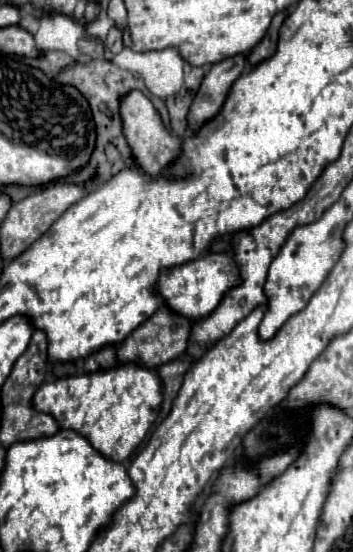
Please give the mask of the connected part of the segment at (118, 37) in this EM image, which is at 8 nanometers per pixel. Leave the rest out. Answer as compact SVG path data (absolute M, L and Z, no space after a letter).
M112 29L112 31L108 33L106 41L104 41L104 47L106 47L110 53L122 51L122 49L124 49L124 45L122 45L122 33L120 33L118 29Z

